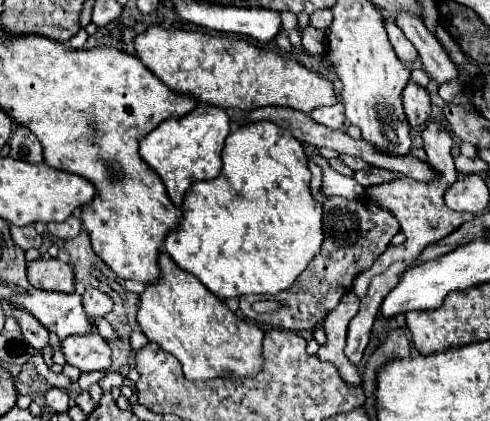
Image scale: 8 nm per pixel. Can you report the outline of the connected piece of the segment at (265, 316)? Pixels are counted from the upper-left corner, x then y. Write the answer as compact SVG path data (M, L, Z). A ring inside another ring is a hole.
M310 161L310 173L312 173L312 181L310 181L310 191L314 193L316 199L322 199L324 205L324 243L320 249L320 255L316 255L316 259L312 259L312 263L306 267L306 273L300 275L300 279L296 279L296 283L288 289L282 291L274 297L268 295L256 295L256 297L240 297L240 311L262 325L270 325L276 329L290 329L290 331L302 331L302 329L314 329L320 327L324 317L340 303L340 299L350 291L352 281L358 273L366 271L368 267L372 267L372 263L376 261L376 257L380 253L384 253L384 249L390 245L392 237L400 231L400 223L396 221L396 217L372 203L366 195L360 199L344 199L344 197L332 197L326 199L320 193L322 187L322 171L316 163ZM260 299L272 299L278 301L282 307L274 313L254 313L252 311L252 303L260 301Z

